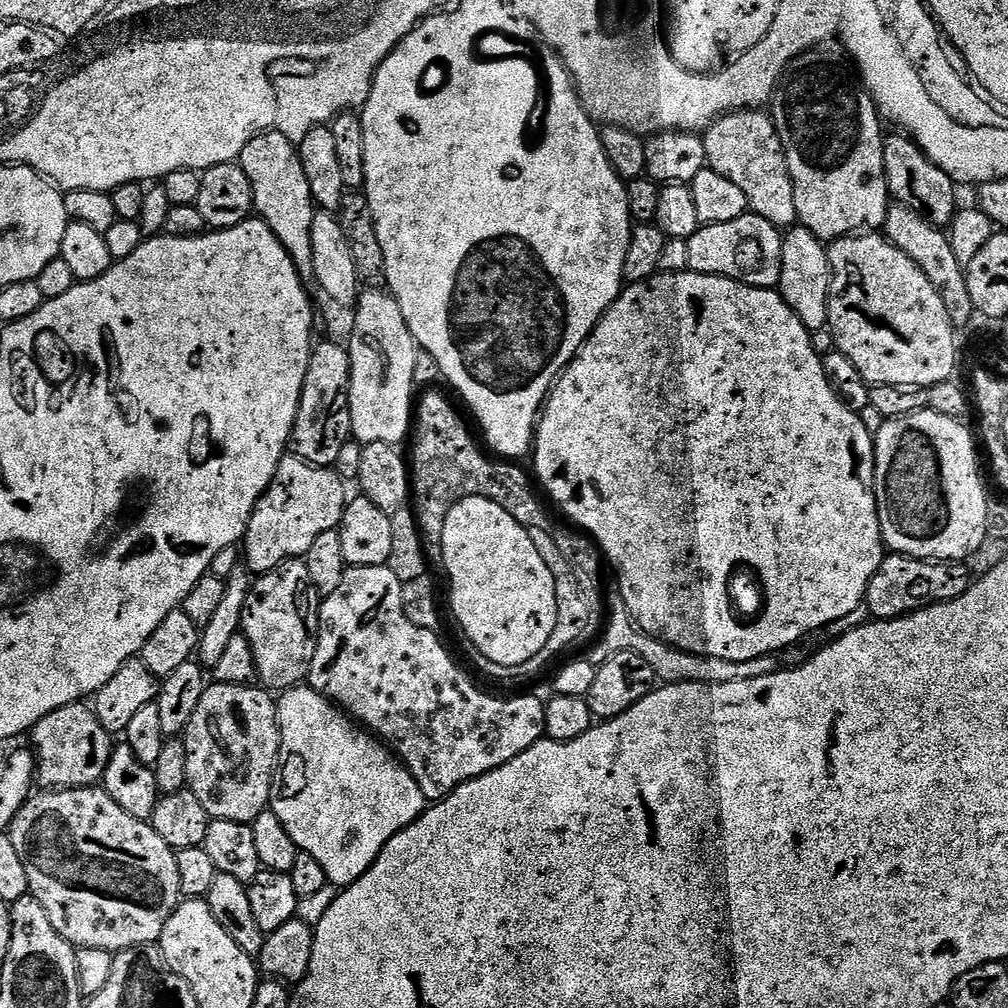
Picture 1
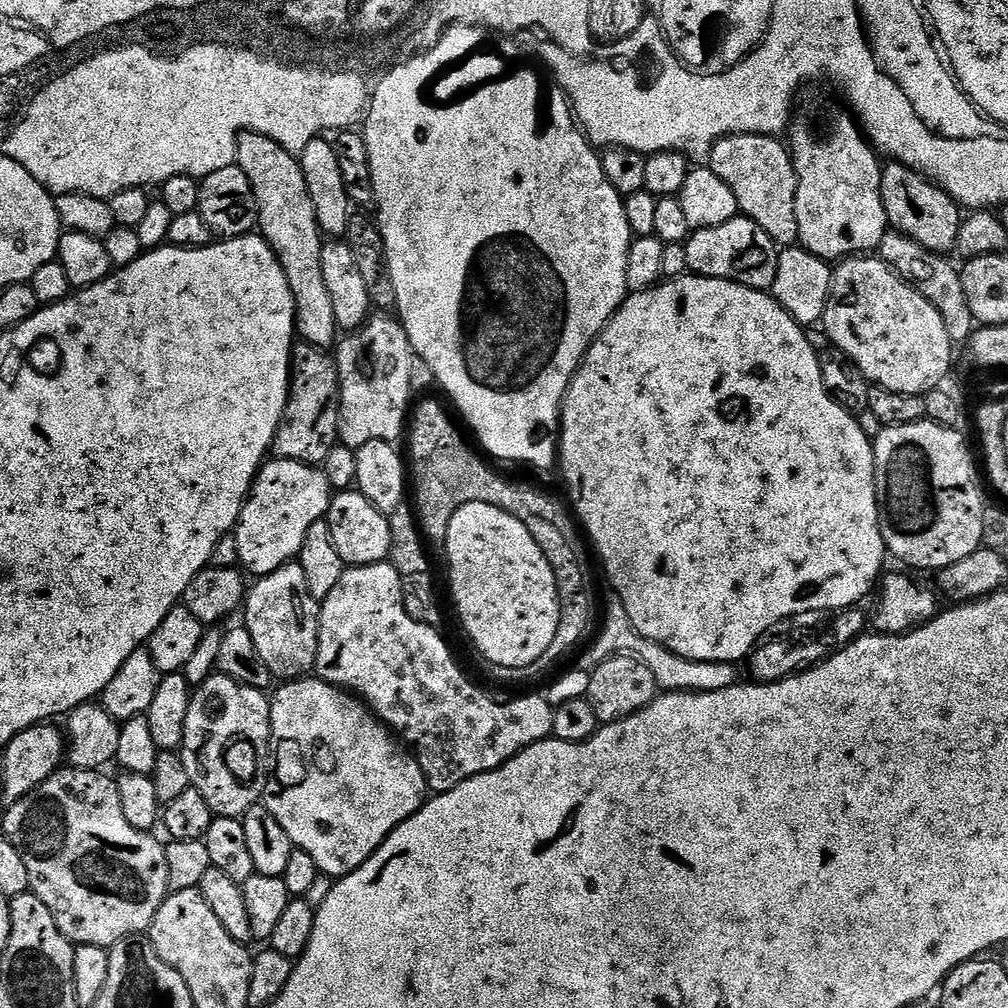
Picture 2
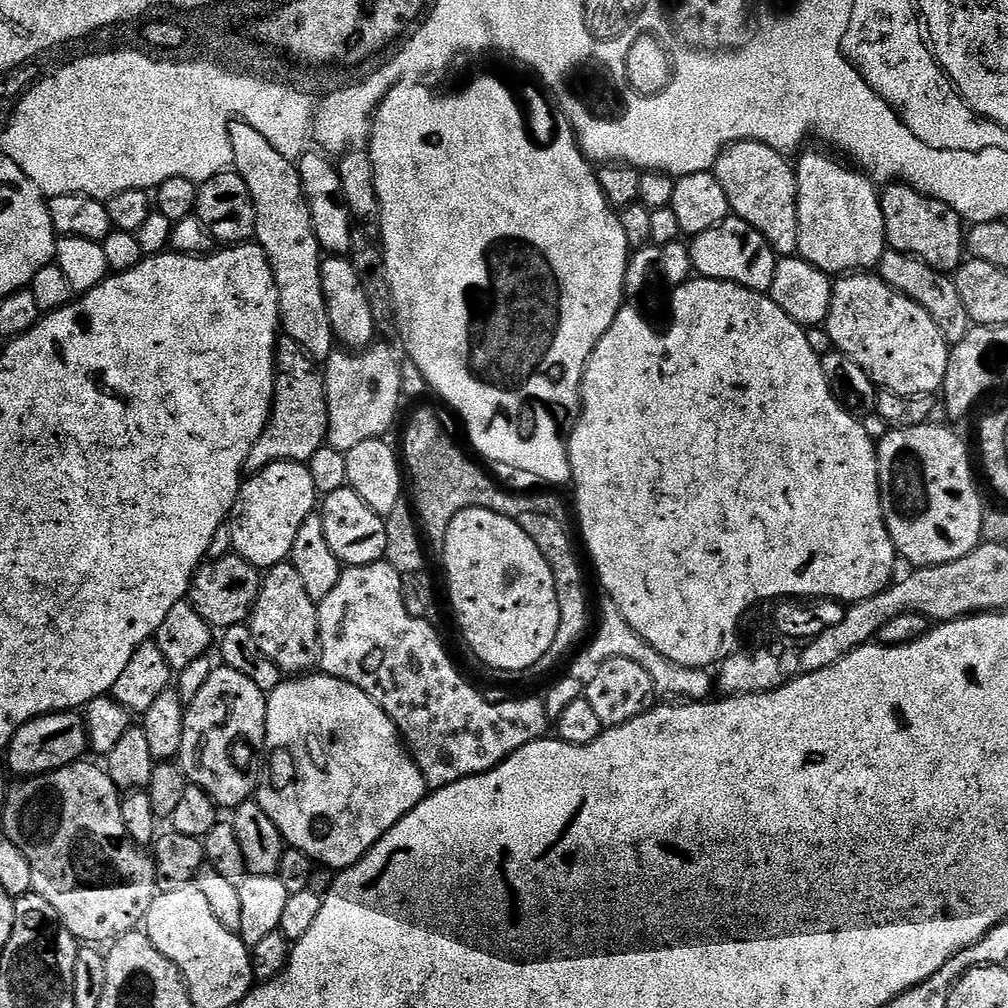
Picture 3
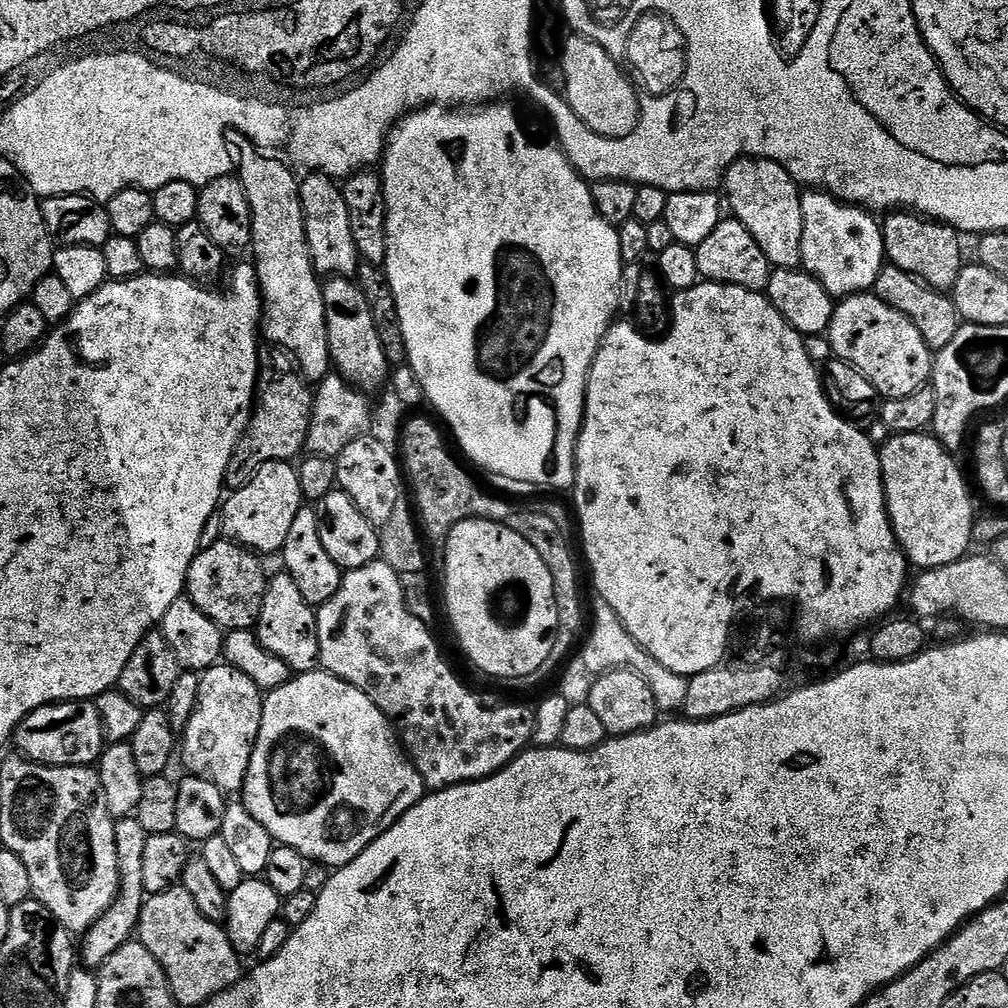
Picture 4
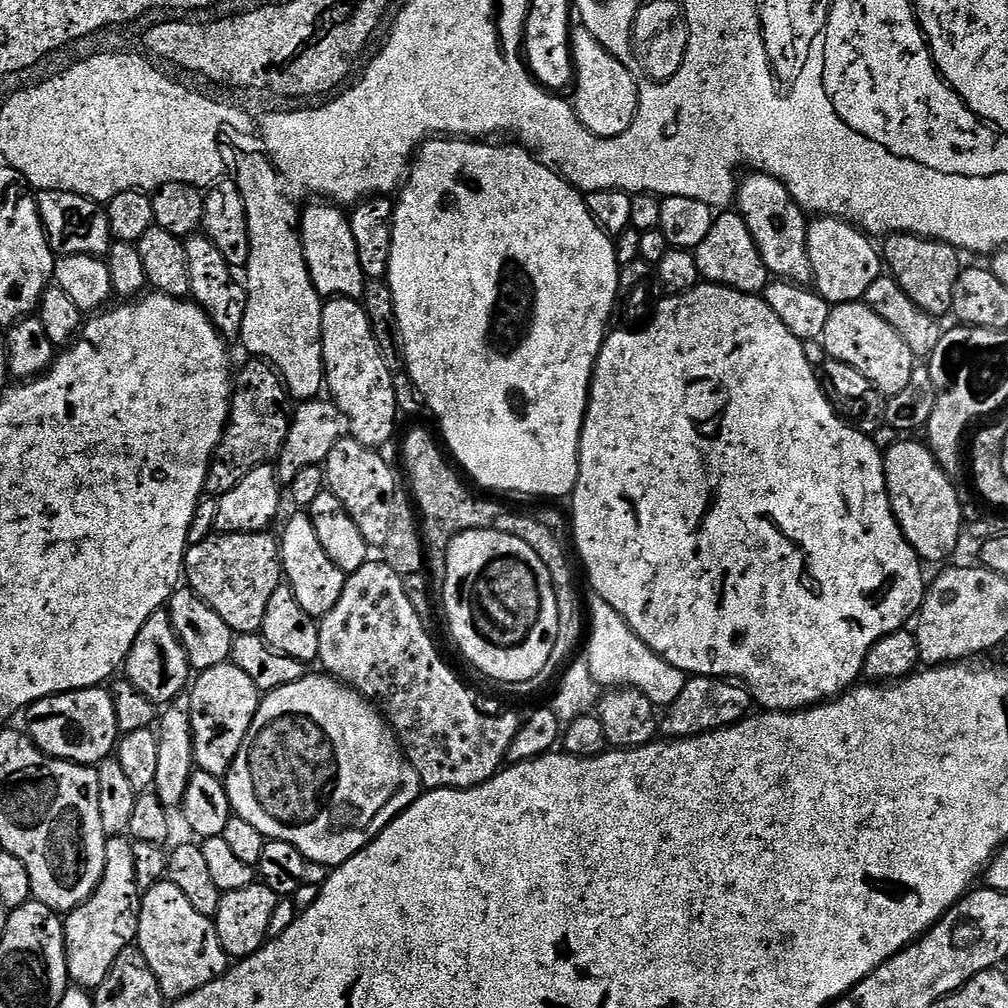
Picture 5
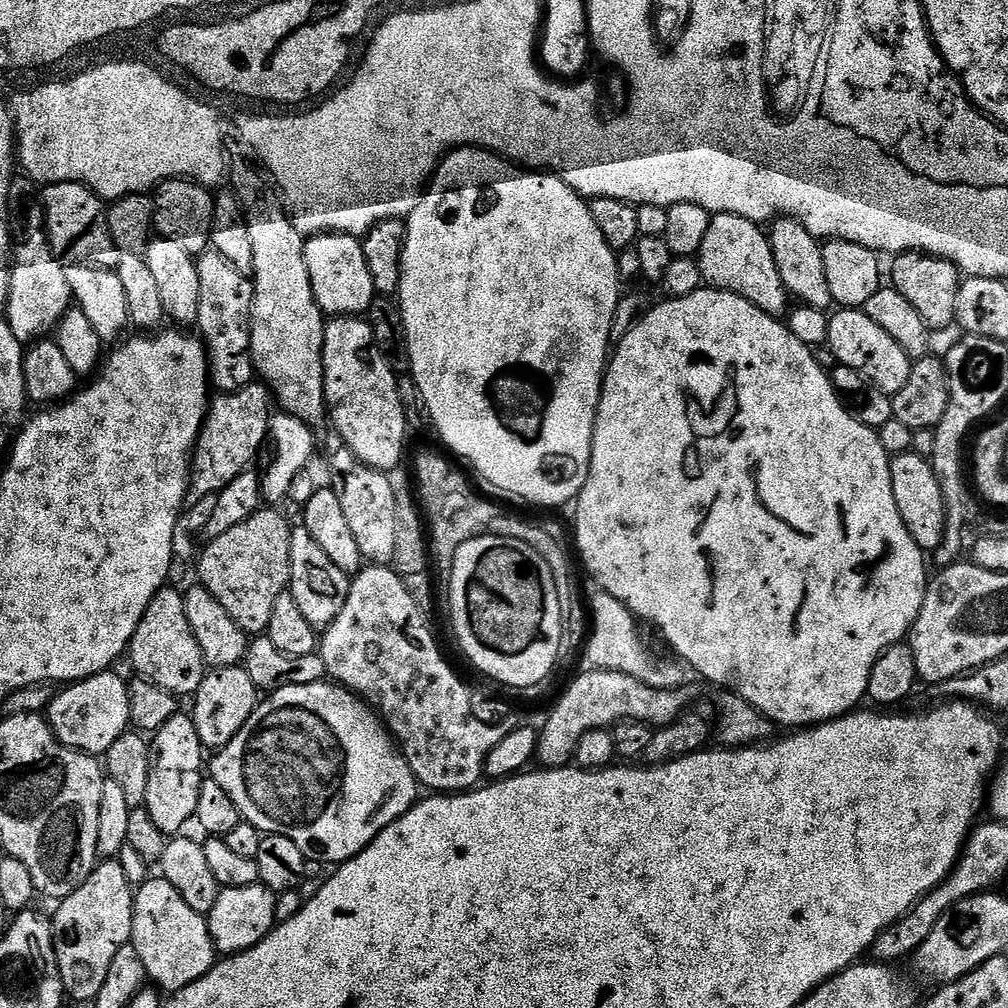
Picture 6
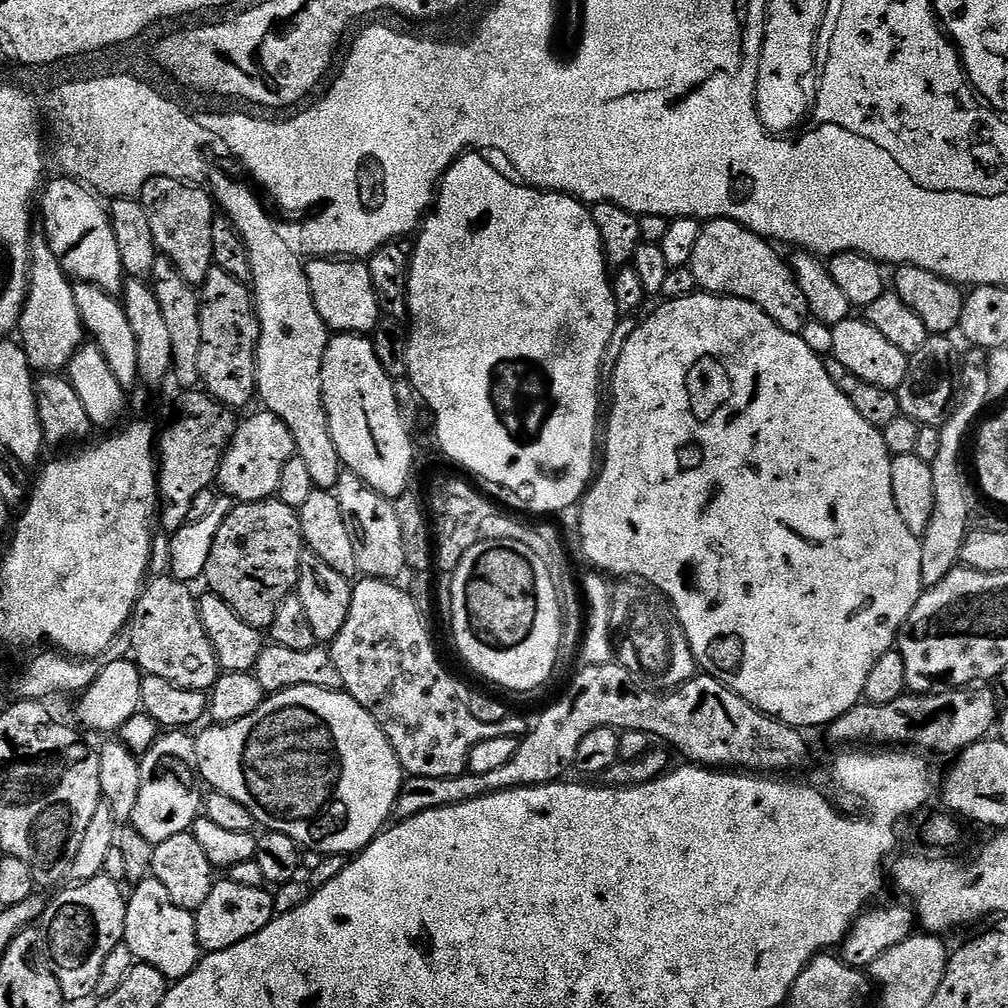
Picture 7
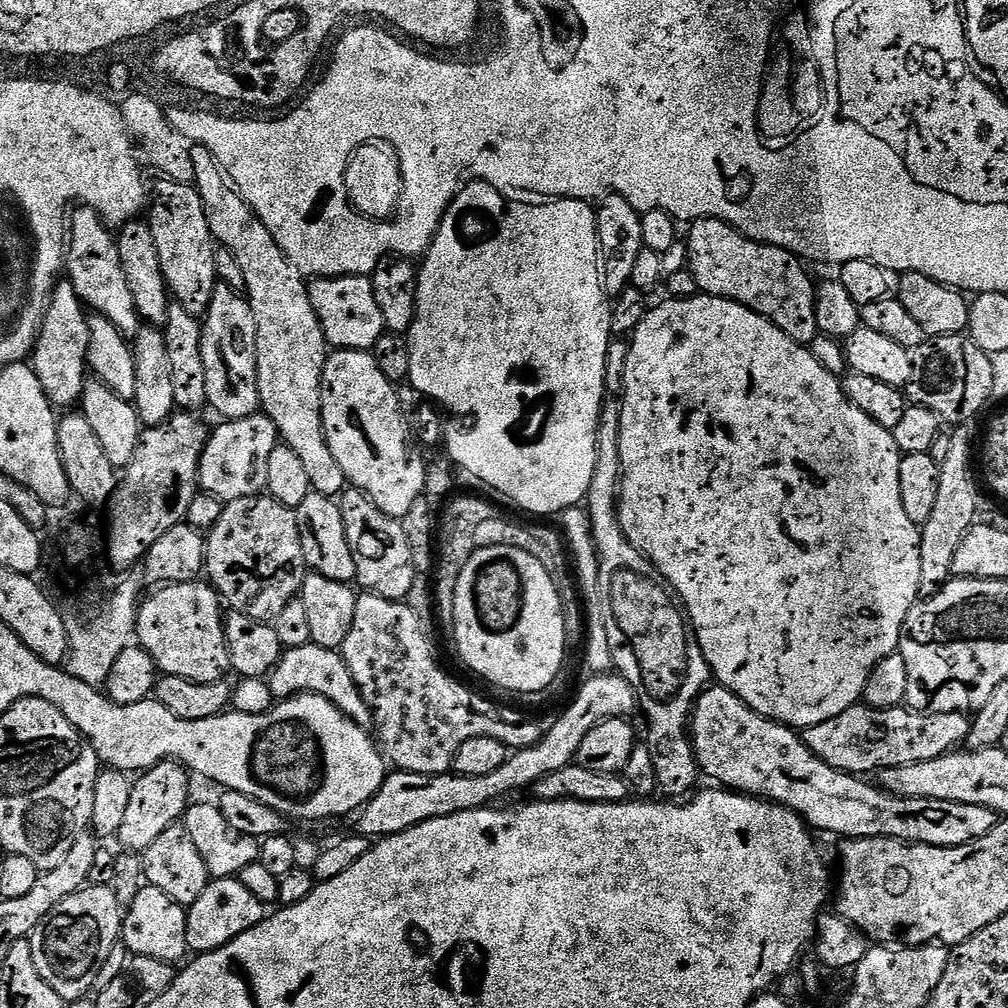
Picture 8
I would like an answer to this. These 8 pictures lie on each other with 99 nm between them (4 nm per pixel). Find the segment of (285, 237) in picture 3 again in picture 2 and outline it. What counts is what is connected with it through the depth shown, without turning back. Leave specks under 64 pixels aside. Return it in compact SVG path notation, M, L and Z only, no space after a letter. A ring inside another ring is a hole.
M241 132L236 139L236 163L240 165L242 174L250 178L250 186L254 190L259 235L274 250L286 274L286 282L290 284L290 294L296 304L299 339L321 350L331 349L337 343L338 329L334 306L330 306L330 294L326 294L326 281L322 278L320 255L325 241L316 221L310 190L306 190L306 178L300 169L299 159L262 134Z

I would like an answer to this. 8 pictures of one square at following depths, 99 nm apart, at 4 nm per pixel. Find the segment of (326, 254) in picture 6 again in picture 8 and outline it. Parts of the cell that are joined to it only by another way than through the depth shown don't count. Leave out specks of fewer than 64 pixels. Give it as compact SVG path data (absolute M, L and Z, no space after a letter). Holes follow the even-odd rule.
M318 276L307 281L308 297L318 314L325 341L333 349L367 352L384 335L382 310L374 298L374 286L366 276Z

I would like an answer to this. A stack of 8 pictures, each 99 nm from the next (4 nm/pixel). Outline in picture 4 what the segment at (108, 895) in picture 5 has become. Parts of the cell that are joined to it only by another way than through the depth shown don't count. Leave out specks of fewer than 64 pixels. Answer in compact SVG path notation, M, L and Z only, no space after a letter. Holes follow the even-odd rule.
M135 815L122 816L116 820L114 830L114 842L118 846L118 858L120 859L120 874L122 883L120 894L116 897L116 903L96 924L83 933L84 945L79 945L78 956L87 967L96 970L101 964L114 954L114 950L129 943L137 935L140 926L140 911L144 909L146 893L143 886L142 870L145 865L145 847L148 840L148 832L142 830L142 822L138 822Z

